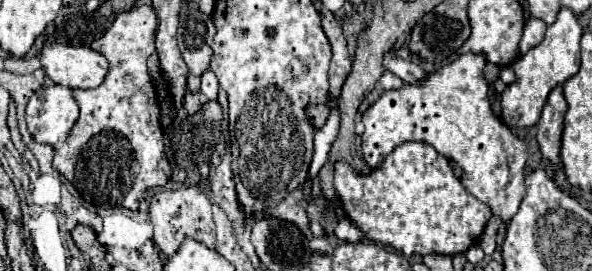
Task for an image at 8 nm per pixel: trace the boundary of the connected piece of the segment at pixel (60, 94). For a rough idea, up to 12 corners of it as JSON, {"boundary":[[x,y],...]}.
{"boundary":[[72,89],[30,97],[26,123],[36,143],[58,145],[78,119]]}

